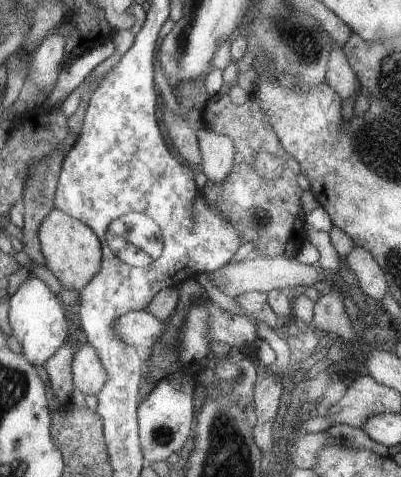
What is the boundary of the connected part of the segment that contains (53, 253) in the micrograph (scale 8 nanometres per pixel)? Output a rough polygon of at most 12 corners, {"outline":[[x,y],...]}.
{"outline":[[59,208],[42,224],[46,265],[80,291],[102,268],[101,239]]}

